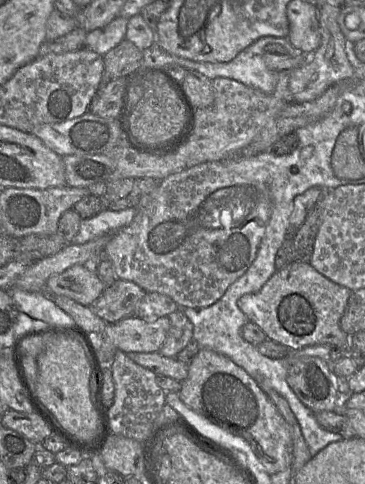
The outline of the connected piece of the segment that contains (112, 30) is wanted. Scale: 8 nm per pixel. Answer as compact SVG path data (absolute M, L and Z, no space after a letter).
M117 17L103 28L87 32L83 48L104 56L125 39L128 21L128 18Z

